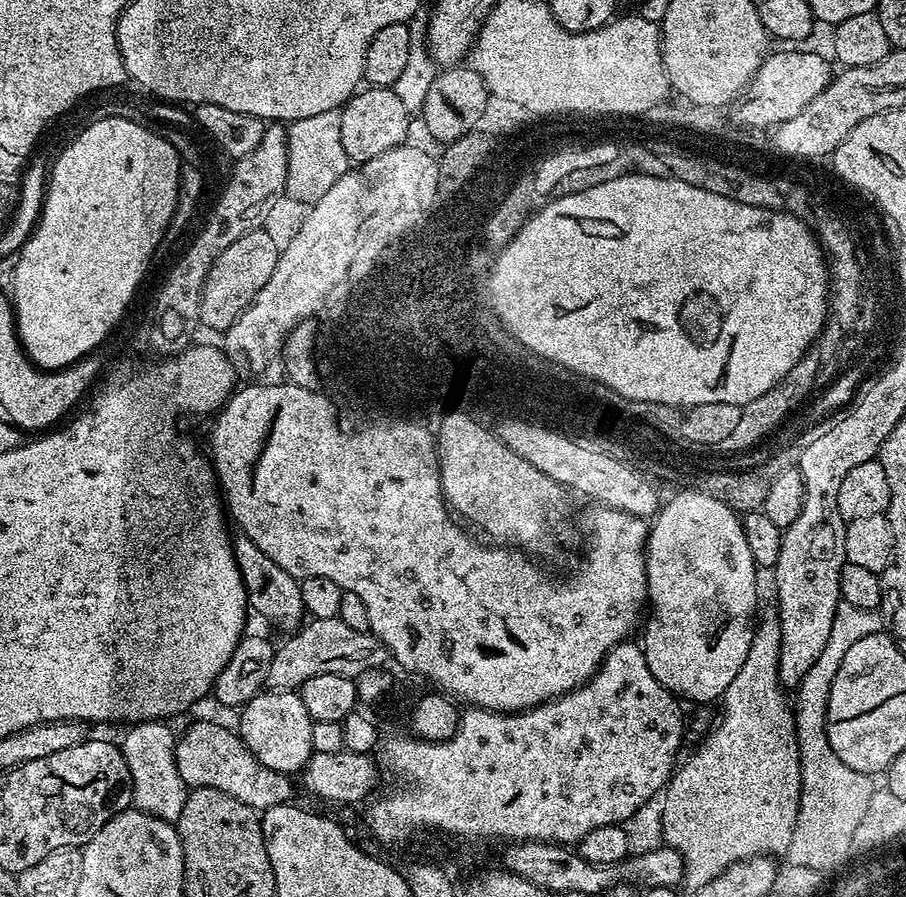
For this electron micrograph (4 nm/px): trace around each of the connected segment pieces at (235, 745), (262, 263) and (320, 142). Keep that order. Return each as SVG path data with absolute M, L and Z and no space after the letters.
M204 720L201 724L192 724L176 741L176 765L178 774L182 774L189 789L213 788L222 790L222 794L230 794L230 798L238 798L238 802L246 802L246 806L263 810L270 806L287 804L293 799L291 775L270 770L270 766L262 766L254 754L245 746L235 731L223 728L220 724L211 724Z
M263 230L247 232L242 238L238 238L238 242L226 246L226 250L218 254L214 266L210 266L204 283L200 303L201 325L205 329L229 328L251 306L255 296L262 290L262 286L269 281L280 258L281 249Z
M339 111L326 114L313 114L311 118L293 120L288 130L288 177L284 191L290 198L297 199L307 206L322 198L334 182L350 168L346 150L342 150Z

